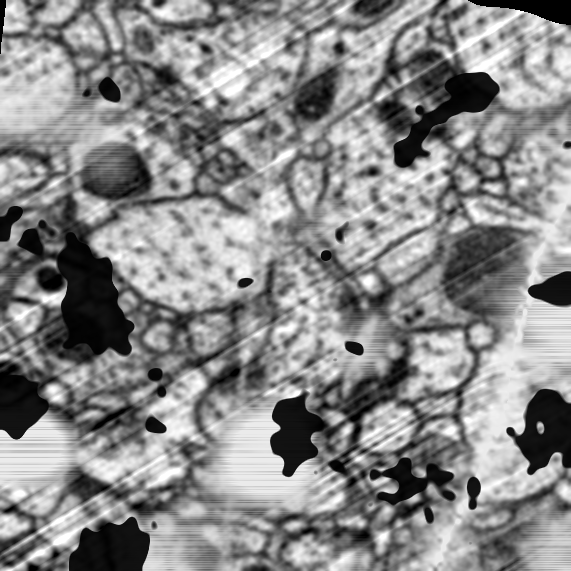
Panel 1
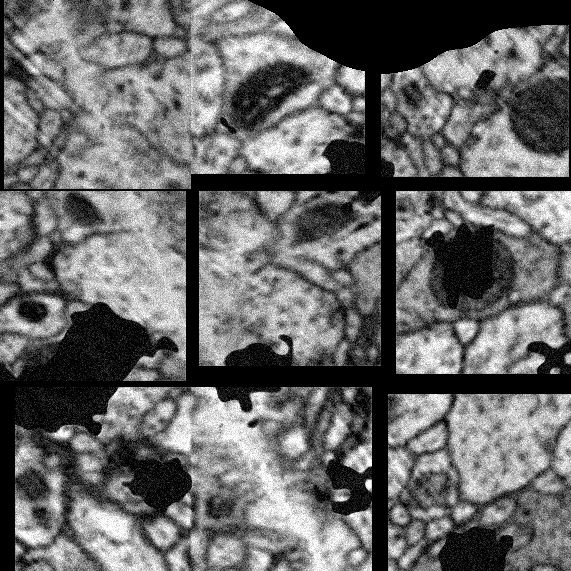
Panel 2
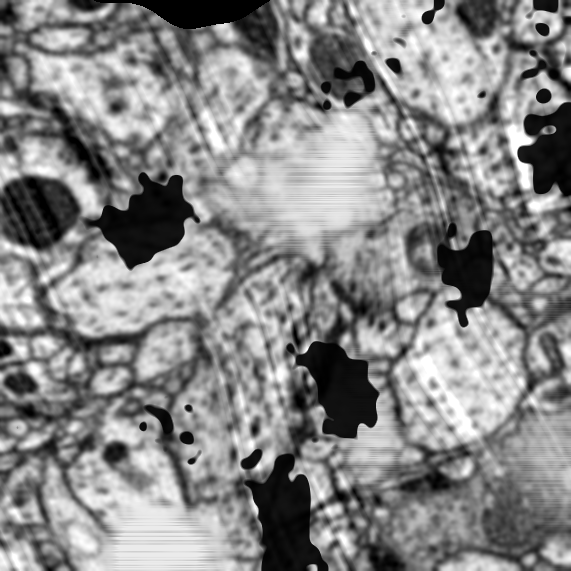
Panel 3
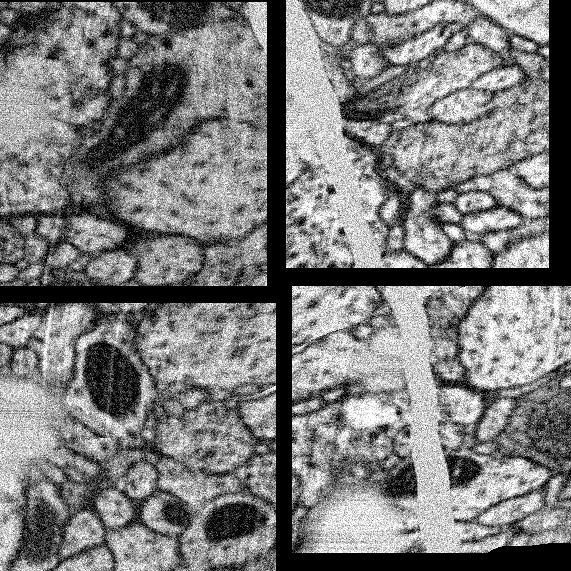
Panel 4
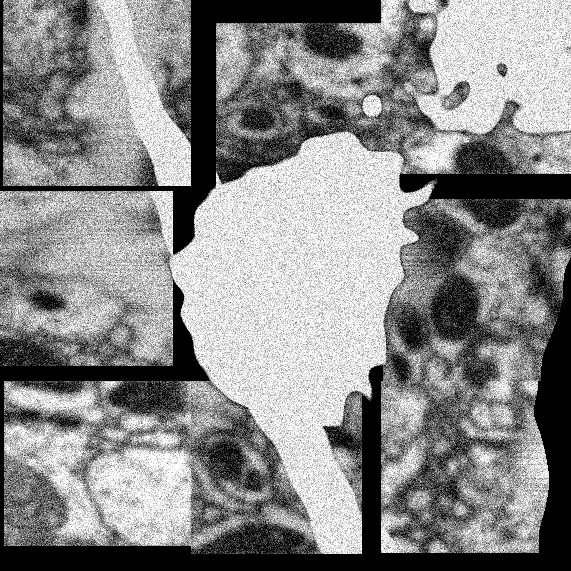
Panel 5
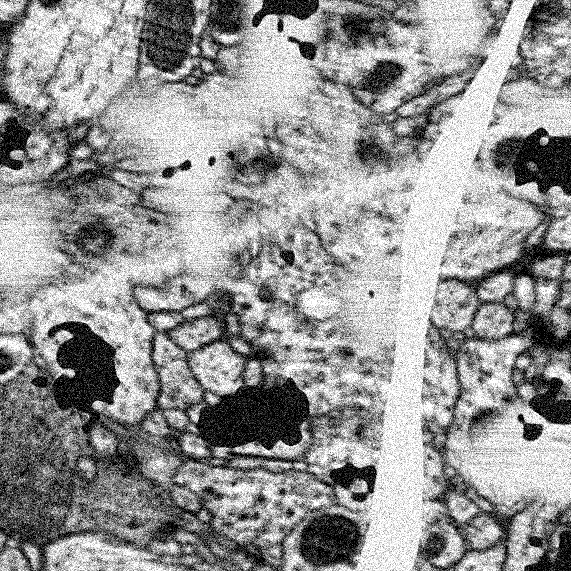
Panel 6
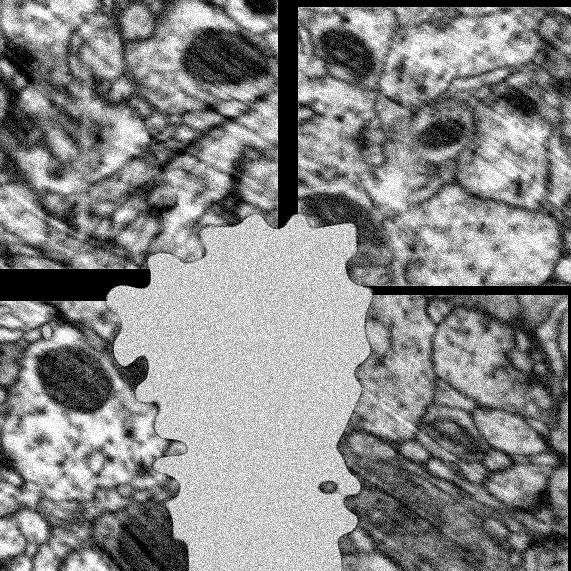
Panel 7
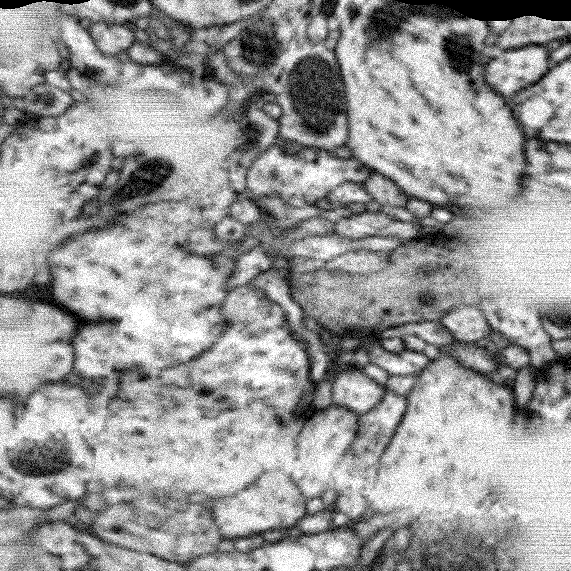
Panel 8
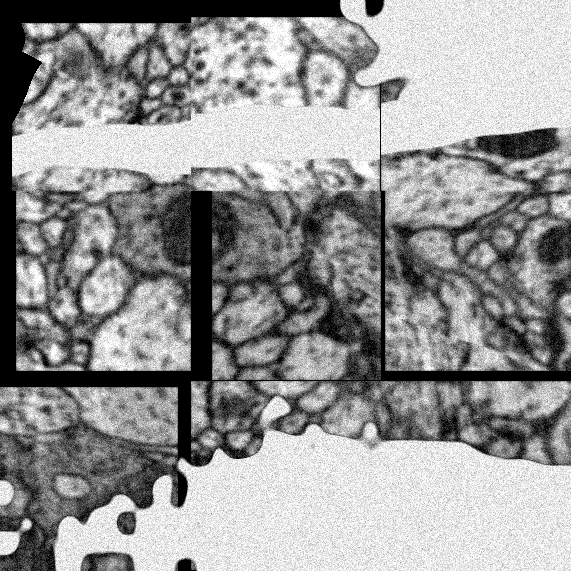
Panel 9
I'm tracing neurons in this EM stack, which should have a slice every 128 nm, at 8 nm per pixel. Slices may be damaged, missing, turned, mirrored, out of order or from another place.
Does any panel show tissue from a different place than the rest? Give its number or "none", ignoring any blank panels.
5

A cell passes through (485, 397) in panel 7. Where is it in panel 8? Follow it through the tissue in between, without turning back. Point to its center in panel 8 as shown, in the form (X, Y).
(409, 363)

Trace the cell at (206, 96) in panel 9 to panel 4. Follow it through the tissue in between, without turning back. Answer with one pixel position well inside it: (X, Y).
(383, 30)

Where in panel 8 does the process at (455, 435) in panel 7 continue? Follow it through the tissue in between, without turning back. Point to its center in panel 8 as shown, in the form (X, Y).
(359, 463)

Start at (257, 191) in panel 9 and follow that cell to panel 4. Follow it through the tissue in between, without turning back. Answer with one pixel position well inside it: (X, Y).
(461, 106)

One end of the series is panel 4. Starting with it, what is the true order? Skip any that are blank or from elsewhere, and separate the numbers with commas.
4, 8, 6, 3, 9, 1, 2, 7

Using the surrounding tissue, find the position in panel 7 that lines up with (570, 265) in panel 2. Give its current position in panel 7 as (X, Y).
(71, 522)

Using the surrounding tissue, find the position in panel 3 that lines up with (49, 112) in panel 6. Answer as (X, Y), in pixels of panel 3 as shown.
(476, 134)

